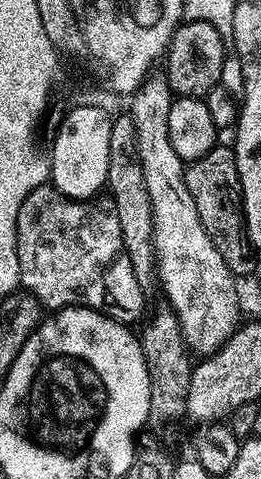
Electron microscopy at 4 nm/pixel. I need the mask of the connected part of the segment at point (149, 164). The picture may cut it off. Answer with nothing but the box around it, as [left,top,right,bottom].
[129,76,241,355]

